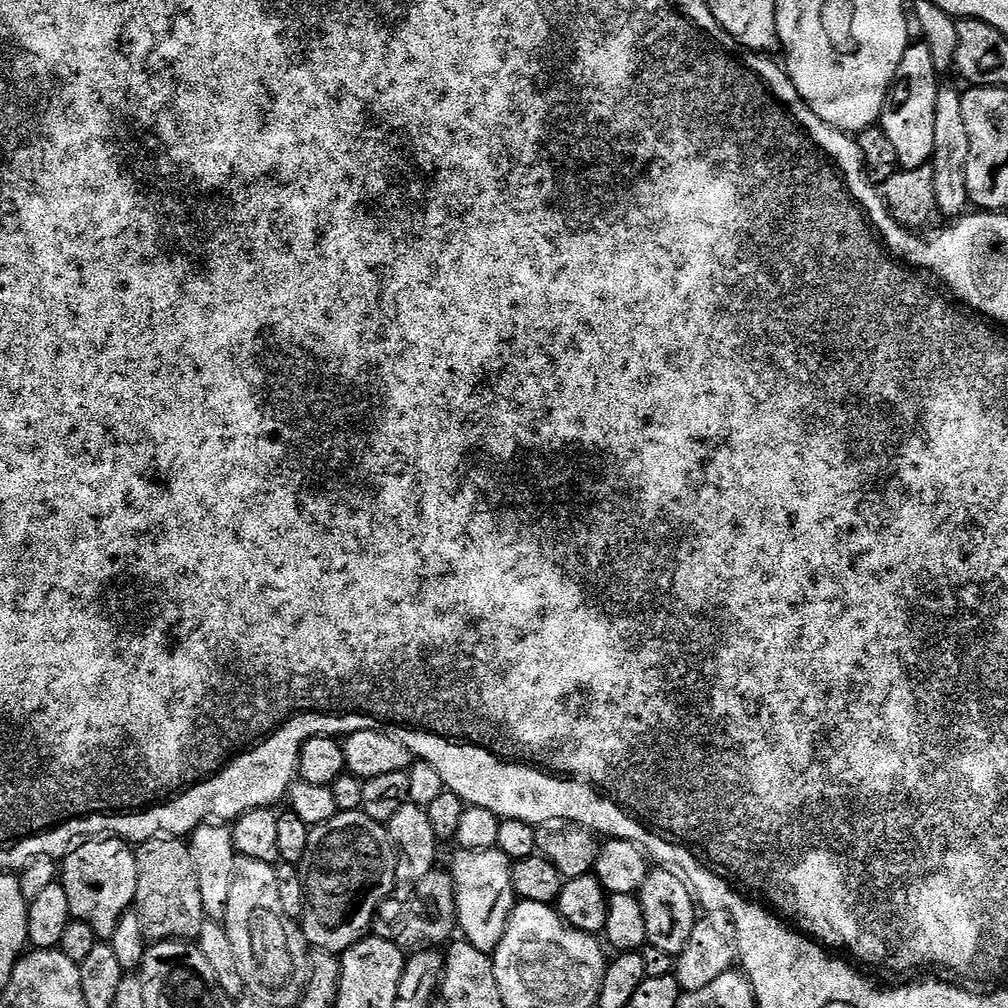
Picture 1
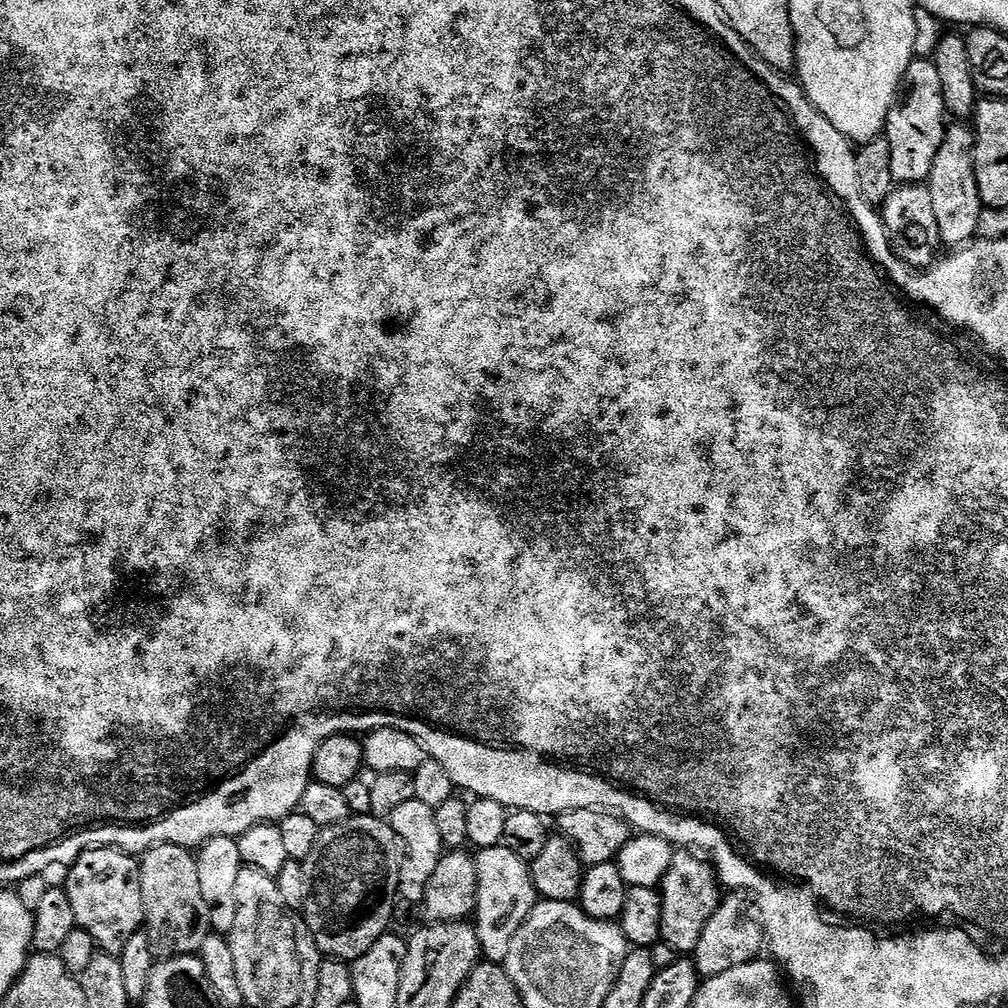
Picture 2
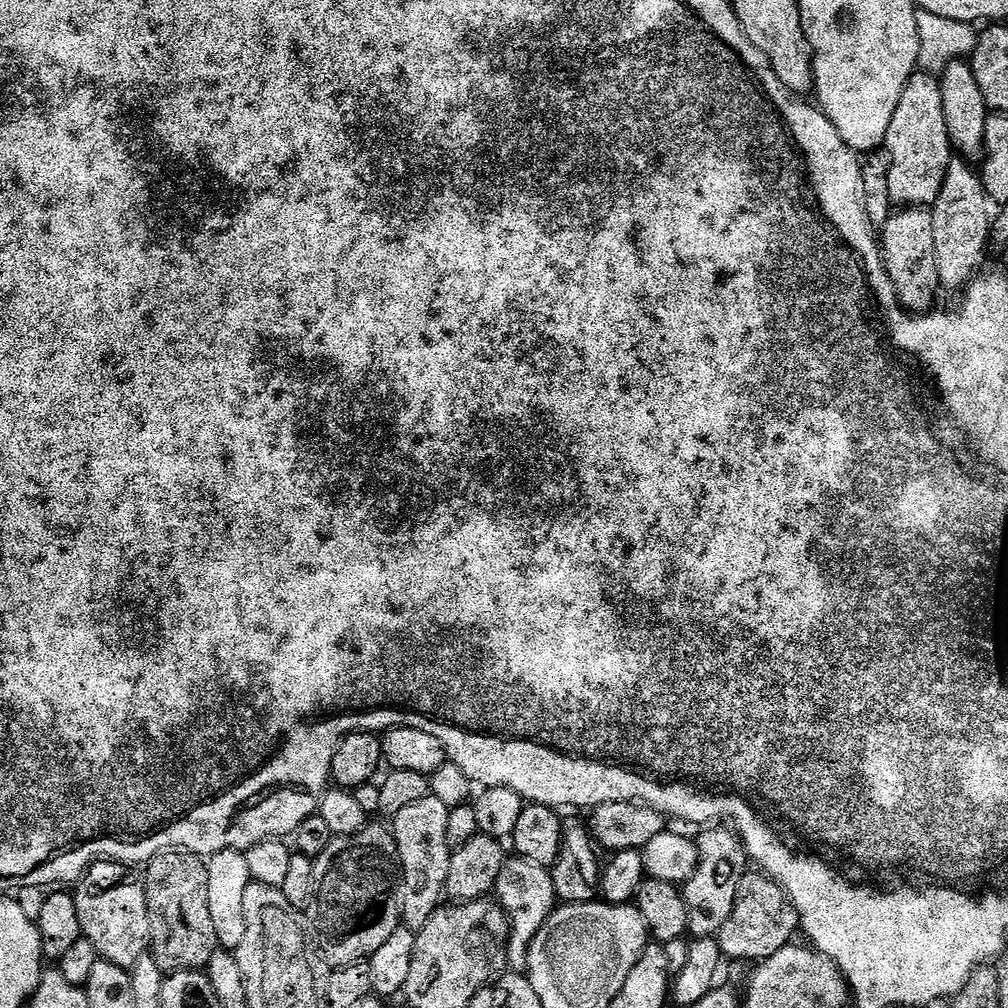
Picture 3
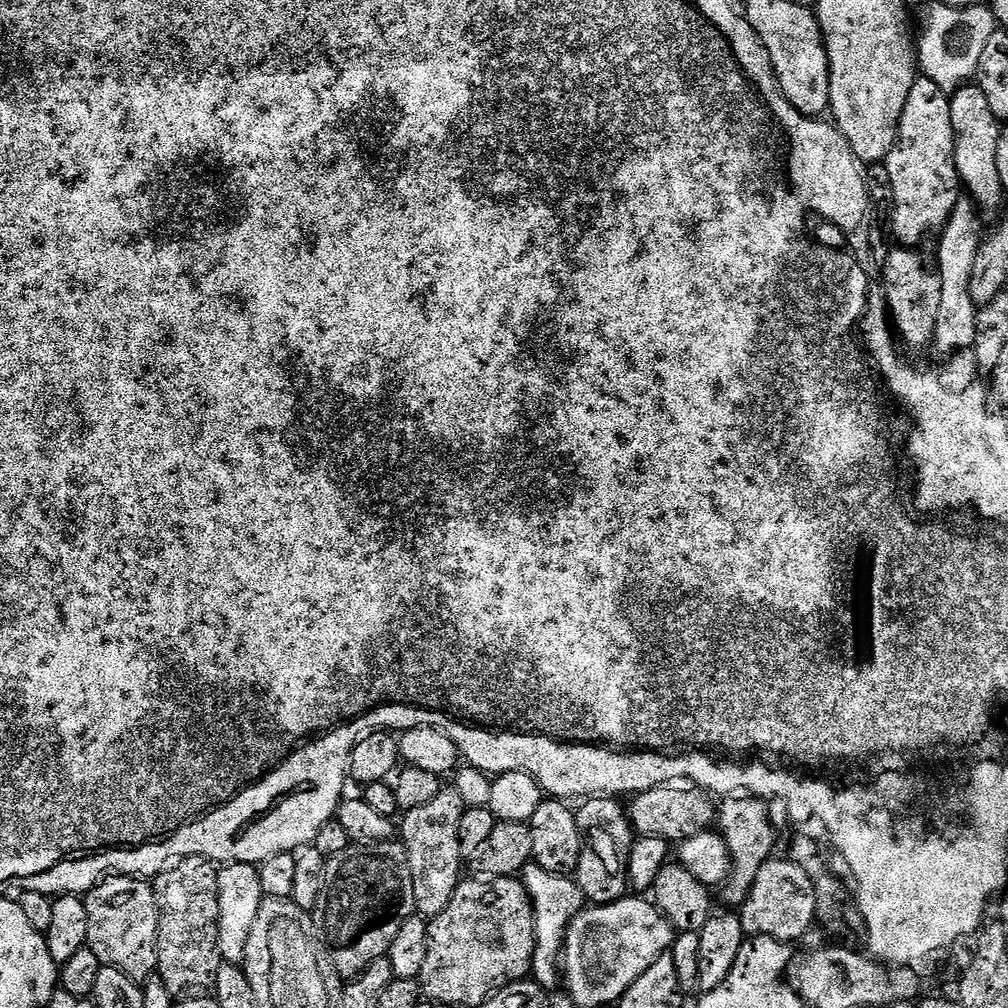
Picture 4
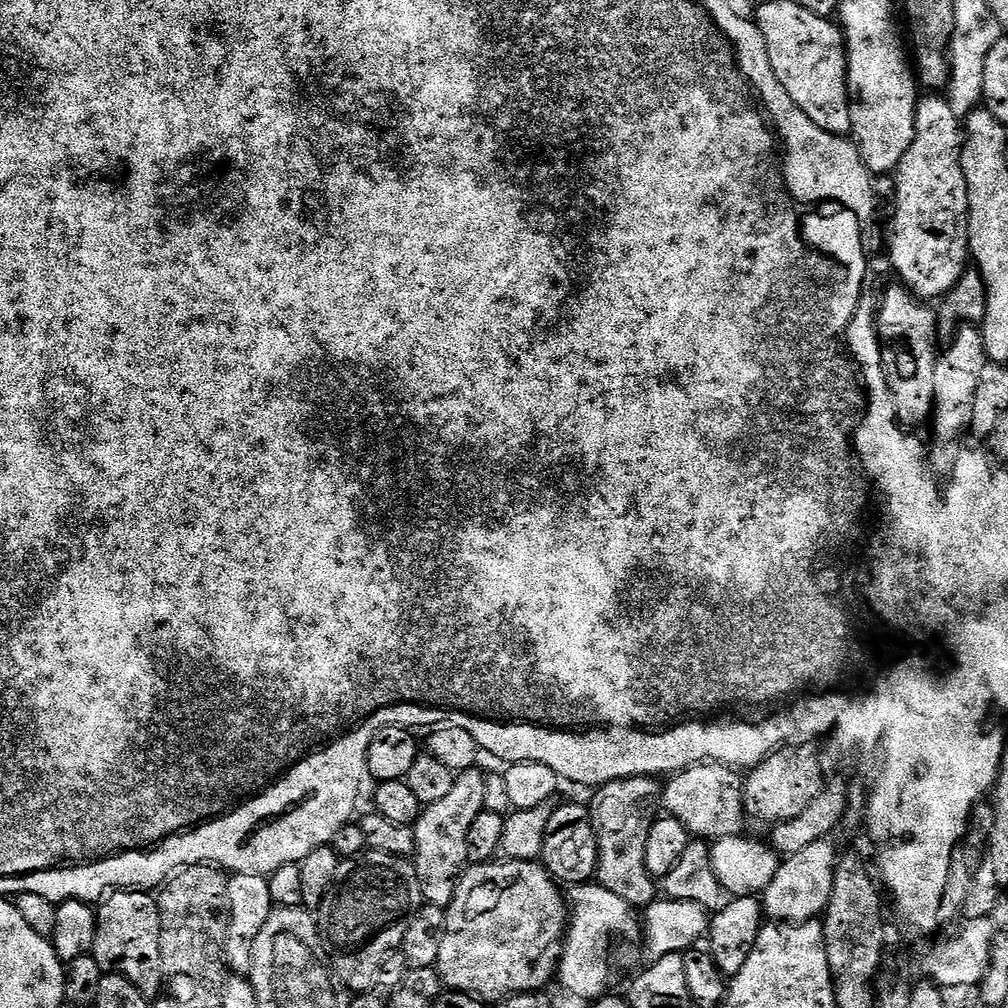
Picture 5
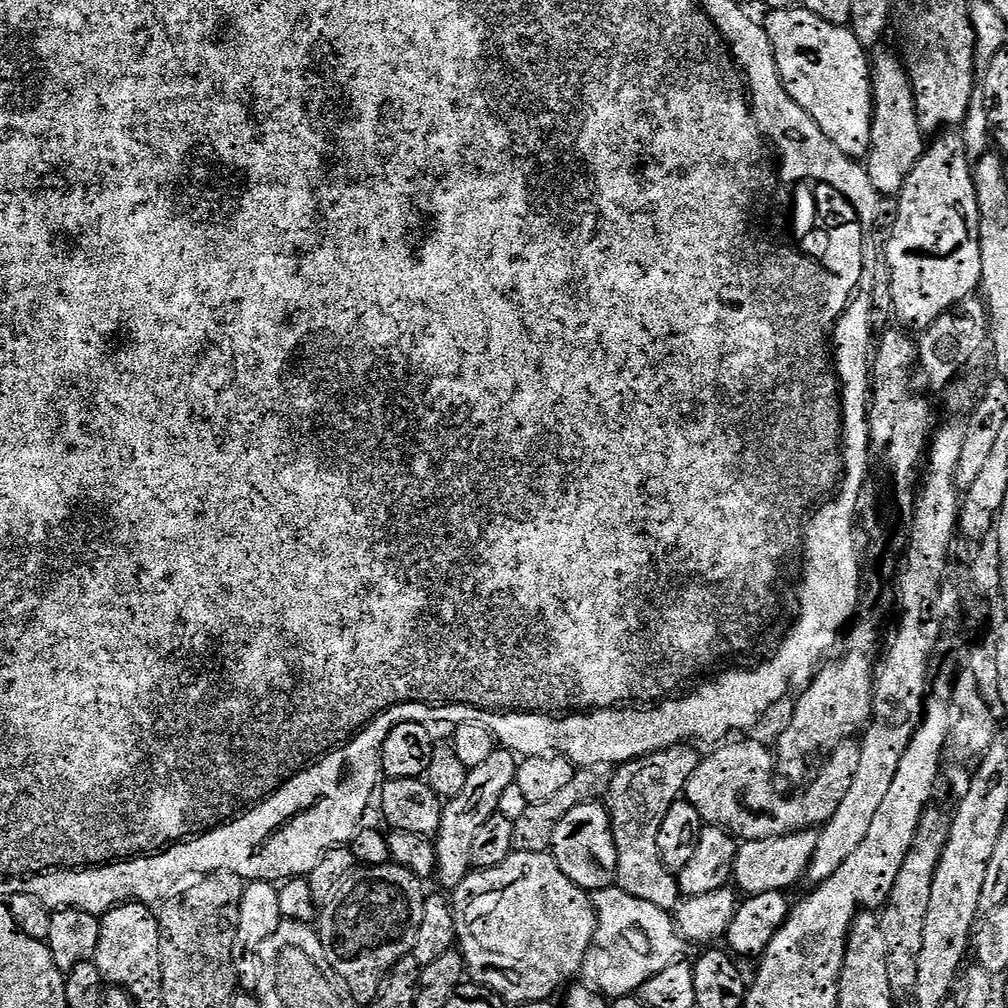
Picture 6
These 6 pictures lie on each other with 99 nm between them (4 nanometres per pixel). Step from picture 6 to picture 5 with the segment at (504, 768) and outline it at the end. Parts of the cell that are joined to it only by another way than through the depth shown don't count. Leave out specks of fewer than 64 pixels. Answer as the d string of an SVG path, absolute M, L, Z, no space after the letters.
M475 767L459 773L454 782L454 790L450 790L446 798L427 805L415 822L414 863L425 904L447 909L456 893L458 877L469 863L470 826L474 823L474 818L478 818L478 814L485 811L487 804L484 803L488 800L488 780L480 771L479 767Z

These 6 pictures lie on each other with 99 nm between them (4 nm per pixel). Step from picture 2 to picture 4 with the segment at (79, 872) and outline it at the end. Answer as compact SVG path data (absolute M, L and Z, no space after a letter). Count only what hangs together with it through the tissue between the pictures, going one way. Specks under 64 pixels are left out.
M110 876L90 889L83 902L90 922L86 947L98 954L101 965L122 970L139 984L155 975L160 966L160 908L156 905L153 885L135 876Z

